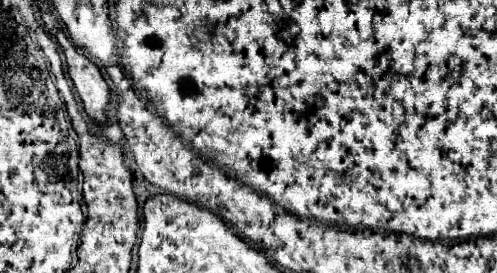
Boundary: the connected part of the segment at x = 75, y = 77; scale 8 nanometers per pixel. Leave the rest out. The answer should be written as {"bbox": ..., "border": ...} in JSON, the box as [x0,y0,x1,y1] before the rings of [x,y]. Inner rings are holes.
{"bbox":[56,36,110,122],"border":[[[56,36],[60,46],[64,48],[66,62],[68,62],[68,74],[76,86],[76,92],[80,94],[80,100],[84,102],[86,112],[96,120],[104,122],[104,110],[110,102],[110,88],[104,82],[100,70],[96,64],[92,64],[82,50],[70,40],[70,36]]]}

